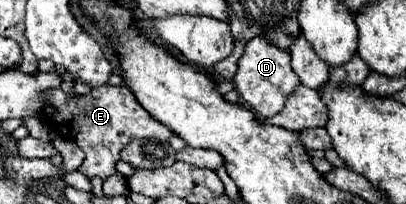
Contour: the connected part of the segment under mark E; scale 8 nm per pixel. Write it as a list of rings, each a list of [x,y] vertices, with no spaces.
[[[104,85],[92,89],[88,95],[72,95],[72,97],[66,95],[62,89],[54,89],[44,99],[42,119],[60,137],[74,141],[86,153],[78,171],[88,179],[100,177],[102,181],[106,181],[112,175],[120,175],[116,171],[116,163],[120,161],[120,151],[126,145],[130,145],[132,139],[142,137],[142,139],[170,141],[174,135],[166,125],[150,117],[150,113],[138,103],[134,93],[126,85],[122,87]]]

